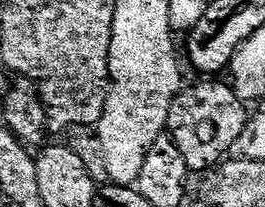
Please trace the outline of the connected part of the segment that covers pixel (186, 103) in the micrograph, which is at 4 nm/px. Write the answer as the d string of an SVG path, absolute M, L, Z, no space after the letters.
M205 79L202 85L182 88L169 112L168 136L179 147L183 159L187 159L190 174L208 174L216 170L230 156L235 139L243 135L247 120L247 105L233 93L229 83L220 85L220 80Z

